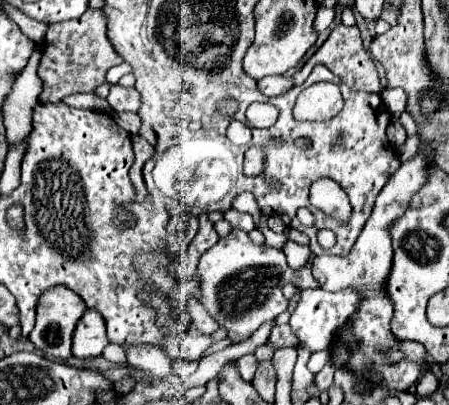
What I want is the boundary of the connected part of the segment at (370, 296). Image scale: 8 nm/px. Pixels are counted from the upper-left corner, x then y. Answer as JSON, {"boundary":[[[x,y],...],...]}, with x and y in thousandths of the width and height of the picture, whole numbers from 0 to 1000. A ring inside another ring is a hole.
{"boundary":[[[929,378],[915,398],[898,402],[889,412],[889,422],[862,447],[862,457],[853,462],[853,472],[844,477],[831,526],[817,541],[804,580],[795,585],[791,605],[782,610],[782,620],[768,635],[737,635],[737,630],[715,630],[697,640],[693,669],[697,684],[710,694],[715,714],[728,719],[755,719],[755,714],[773,714],[773,709],[791,709],[800,714],[800,723],[808,728],[808,743],[800,753],[800,768],[777,788],[777,798],[751,822],[751,862],[742,872],[742,896],[746,901],[768,901],[777,906],[786,921],[795,921],[800,936],[808,941],[826,941],[817,931],[808,931],[804,906],[826,896],[835,901],[835,911],[844,916],[844,926],[857,936],[853,956],[857,960],[911,960],[915,951],[929,946],[933,921],[942,911],[947,896],[947,857],[920,842],[898,842],[884,847],[871,827],[866,798],[875,788],[875,753],[862,733],[862,723],[853,719],[857,709],[857,689],[871,669],[871,640],[875,640],[875,615],[871,615],[871,580],[866,580],[866,556],[875,541],[893,536],[915,496],[915,486],[929,477],[929,467],[951,447],[951,378]],[[866,862],[889,862],[902,872],[902,886],[889,896],[866,901],[857,891],[857,872]]]}

